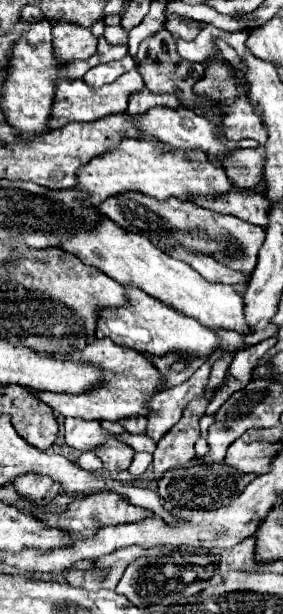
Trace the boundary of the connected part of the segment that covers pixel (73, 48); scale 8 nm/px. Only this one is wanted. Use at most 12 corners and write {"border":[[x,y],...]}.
{"border":[[54,24],[60,62],[86,60],[98,38],[80,24]]}

